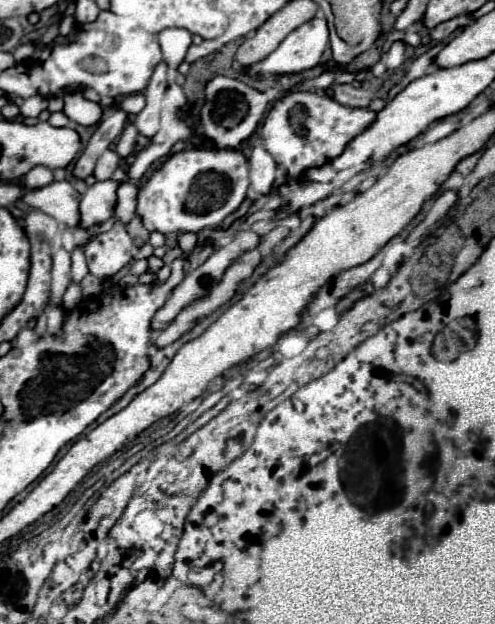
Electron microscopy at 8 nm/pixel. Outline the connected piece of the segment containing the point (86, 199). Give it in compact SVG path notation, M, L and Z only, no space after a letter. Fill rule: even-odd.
M115 180L95 182L93 186L87 188L87 192L81 196L79 202L79 214L81 214L77 226L79 230L91 230L113 216L113 208L117 200L115 190L117 190Z

